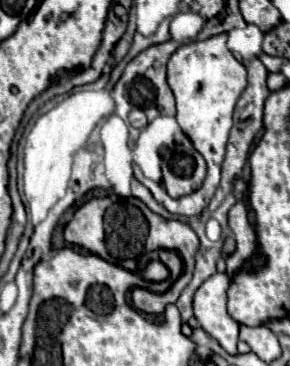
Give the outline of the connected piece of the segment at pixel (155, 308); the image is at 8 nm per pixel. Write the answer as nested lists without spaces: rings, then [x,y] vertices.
[[[176,280],[166,292],[162,294],[154,294],[150,290],[144,290],[144,288],[134,288],[134,294],[132,294],[132,302],[138,310],[146,312],[146,314],[162,314],[166,304],[170,302],[176,302],[180,292],[184,290],[184,286],[188,284],[188,280]]]

